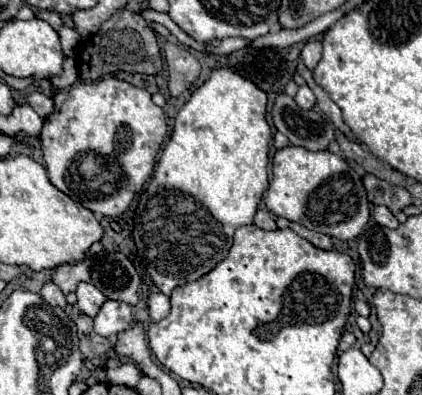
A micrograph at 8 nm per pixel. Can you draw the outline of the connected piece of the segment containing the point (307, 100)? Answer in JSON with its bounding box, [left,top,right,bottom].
[296,85,316,109]

